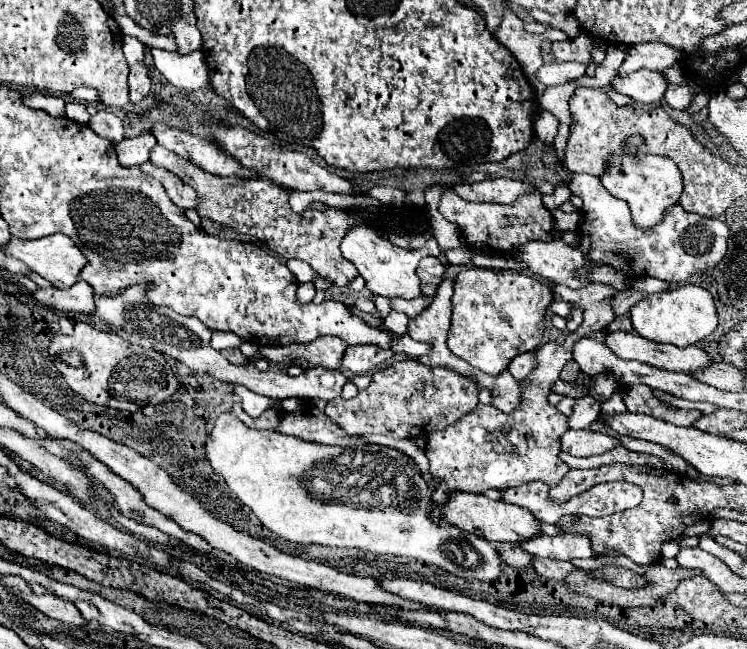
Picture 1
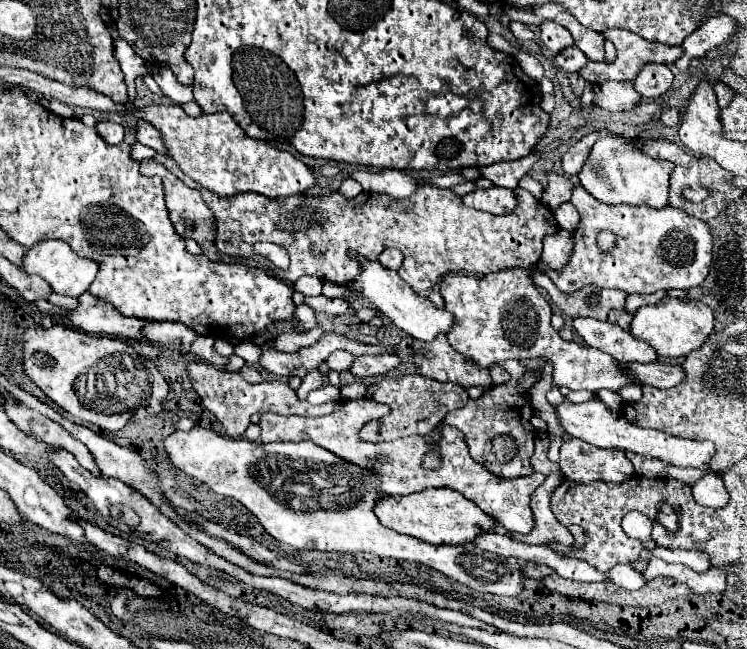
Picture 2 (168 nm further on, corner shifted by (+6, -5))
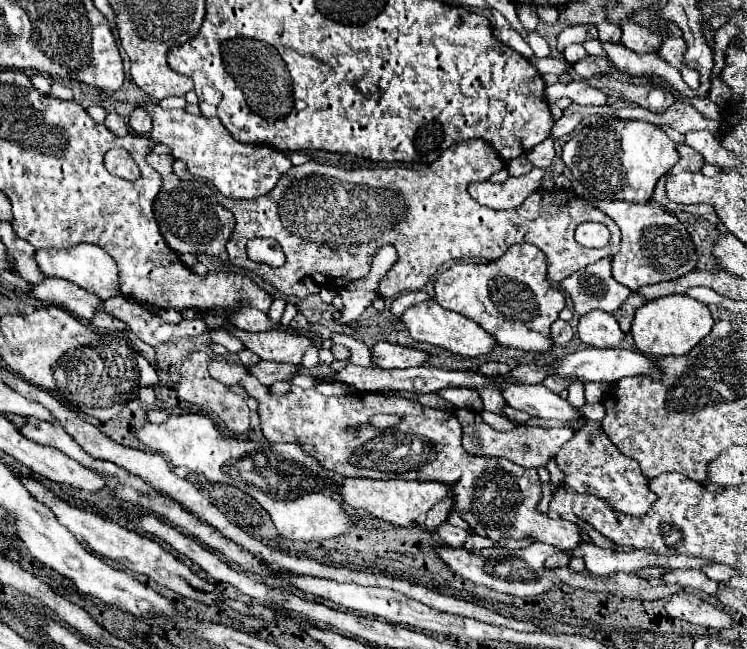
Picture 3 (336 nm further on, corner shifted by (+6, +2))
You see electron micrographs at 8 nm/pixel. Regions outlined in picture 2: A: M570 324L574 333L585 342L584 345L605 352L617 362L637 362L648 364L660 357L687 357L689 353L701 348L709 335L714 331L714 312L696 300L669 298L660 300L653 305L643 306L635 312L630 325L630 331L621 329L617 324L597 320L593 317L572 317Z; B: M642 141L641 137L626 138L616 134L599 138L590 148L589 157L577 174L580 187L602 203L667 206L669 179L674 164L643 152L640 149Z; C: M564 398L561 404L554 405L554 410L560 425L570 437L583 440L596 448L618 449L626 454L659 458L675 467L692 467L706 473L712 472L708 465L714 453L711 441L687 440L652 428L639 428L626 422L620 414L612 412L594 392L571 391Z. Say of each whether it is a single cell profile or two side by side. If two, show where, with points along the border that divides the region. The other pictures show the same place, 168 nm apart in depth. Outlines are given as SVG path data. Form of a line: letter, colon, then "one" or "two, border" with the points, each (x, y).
A: two, border (630, 331), (634, 337), (643, 340), (658, 355)
B: one
C: two, border (596, 396), (584, 402), (571, 402), (565, 399)

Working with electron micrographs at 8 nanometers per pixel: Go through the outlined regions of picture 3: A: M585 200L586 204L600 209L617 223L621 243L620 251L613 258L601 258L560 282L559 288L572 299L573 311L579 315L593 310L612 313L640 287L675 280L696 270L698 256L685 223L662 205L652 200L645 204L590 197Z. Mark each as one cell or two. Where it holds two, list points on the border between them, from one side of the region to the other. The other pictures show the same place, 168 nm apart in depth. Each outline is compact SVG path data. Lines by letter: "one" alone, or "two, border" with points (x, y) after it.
A: two, border (612, 258), (610, 263), (611, 275), (631, 292)

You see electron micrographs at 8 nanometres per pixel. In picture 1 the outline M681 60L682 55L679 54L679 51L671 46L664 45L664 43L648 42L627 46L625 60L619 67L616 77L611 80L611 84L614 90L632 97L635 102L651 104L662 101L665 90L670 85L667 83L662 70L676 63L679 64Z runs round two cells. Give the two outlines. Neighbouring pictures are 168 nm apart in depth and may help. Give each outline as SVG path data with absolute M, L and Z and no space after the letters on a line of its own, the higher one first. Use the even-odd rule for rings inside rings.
M659 42L640 43L627 46L625 60L619 67L616 76L627 77L639 69L664 70L676 63L682 55L671 46Z
M639 69L627 77L616 76L611 80L614 90L632 97L638 103L662 101L669 83L662 70Z

